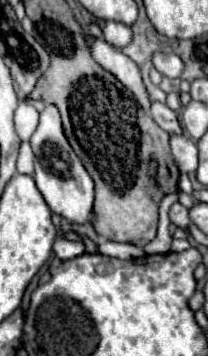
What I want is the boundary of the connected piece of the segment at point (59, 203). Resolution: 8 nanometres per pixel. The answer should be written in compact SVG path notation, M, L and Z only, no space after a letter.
M45 105L39 117L39 127L35 129L31 137L31 147L35 153L35 183L37 189L41 191L45 203L51 207L53 213L67 217L71 225L75 223L85 223L91 219L91 209L93 209L93 179L85 171L81 159L75 155L71 149L67 137L63 135L61 127L61 117L57 107Z

